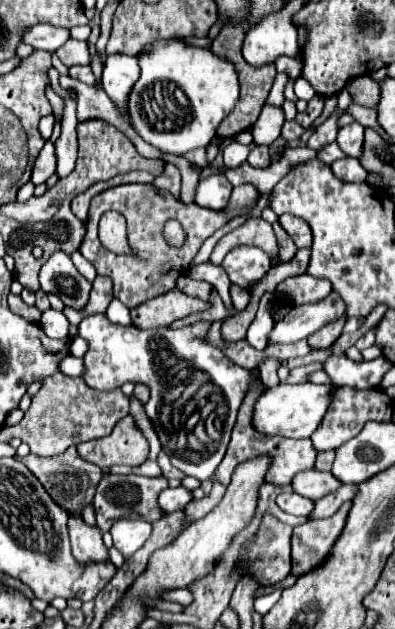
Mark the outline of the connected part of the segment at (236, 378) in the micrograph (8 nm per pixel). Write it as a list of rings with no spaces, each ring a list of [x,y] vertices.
[[[104,313],[86,315],[78,325],[78,335],[88,341],[88,351],[82,357],[86,385],[96,391],[112,391],[126,381],[146,385],[150,399],[144,409],[154,423],[162,451],[176,469],[200,481],[210,479],[224,459],[238,409],[252,381],[248,369],[234,365],[206,339],[208,329],[208,321],[182,329],[122,327],[110,323]]]

